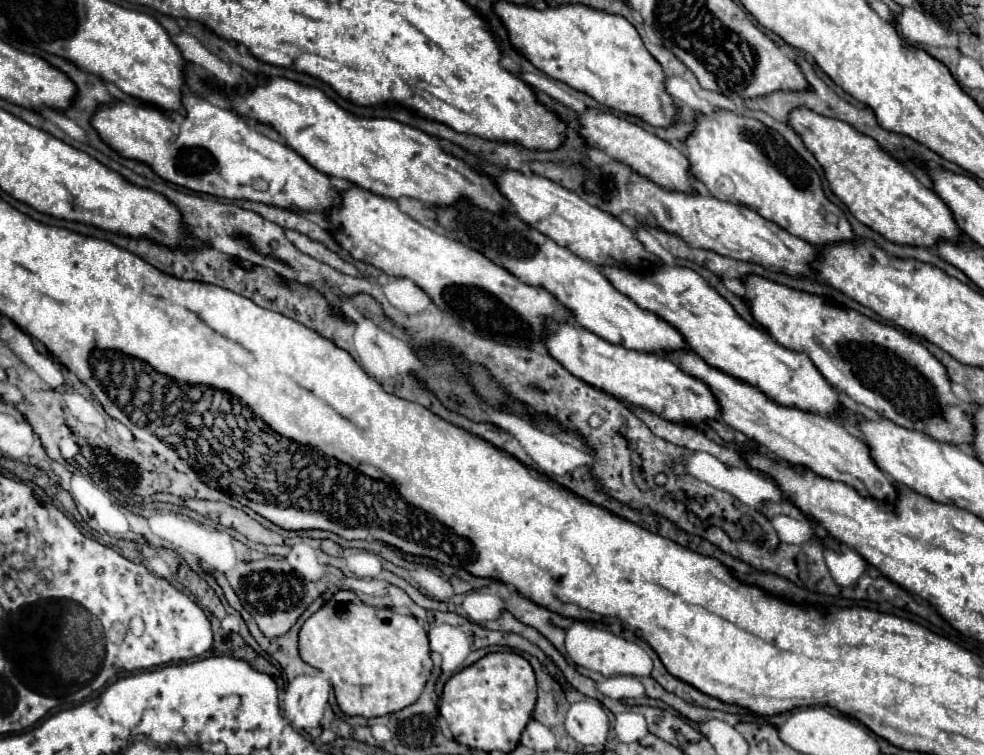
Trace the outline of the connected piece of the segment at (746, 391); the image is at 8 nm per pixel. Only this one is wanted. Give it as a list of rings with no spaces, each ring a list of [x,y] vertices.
[[[690,349],[670,351],[668,357],[674,359],[686,375],[696,377],[710,387],[710,391],[714,393],[714,397],[720,405],[720,419],[724,423],[728,423],[732,429],[744,433],[748,439],[758,441],[778,459],[794,463],[794,465],[804,465],[820,477],[852,485],[864,497],[874,497],[874,499],[890,501],[890,503],[896,501],[896,487],[894,487],[892,479],[876,467],[876,463],[870,457],[868,447],[860,439],[852,437],[840,423],[836,423],[830,417],[820,415],[820,413],[810,413],[810,411],[798,409],[798,407],[780,405],[780,403],[768,399],[760,389],[756,389],[732,375],[726,375],[720,369],[710,367],[700,355],[696,355]]]

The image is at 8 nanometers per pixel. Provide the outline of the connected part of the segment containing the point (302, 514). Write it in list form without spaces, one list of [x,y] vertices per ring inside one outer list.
[[[252,503],[252,511],[288,531],[324,529],[336,533],[336,523],[328,523],[324,515],[308,515],[308,511],[284,511],[284,507],[272,507],[272,503]]]

